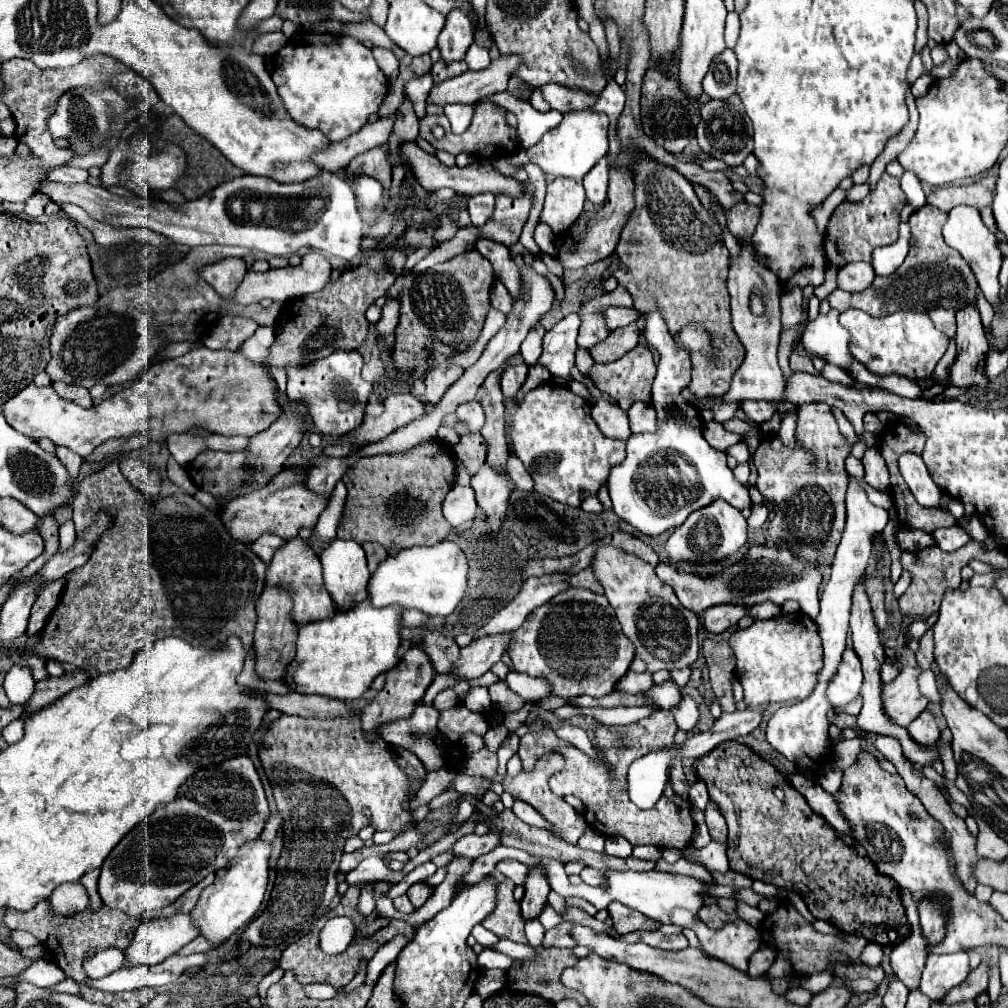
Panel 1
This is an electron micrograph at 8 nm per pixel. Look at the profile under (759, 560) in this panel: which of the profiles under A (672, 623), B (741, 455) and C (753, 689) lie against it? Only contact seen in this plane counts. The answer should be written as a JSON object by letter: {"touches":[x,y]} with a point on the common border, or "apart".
{"A":{"touches":[674,593]},"B":"apart","C":{"touches":[807,615]}}

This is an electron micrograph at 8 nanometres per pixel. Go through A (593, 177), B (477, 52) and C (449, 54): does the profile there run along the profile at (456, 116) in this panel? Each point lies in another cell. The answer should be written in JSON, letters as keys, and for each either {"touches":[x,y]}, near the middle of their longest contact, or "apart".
{"A":"apart","B":"apart","C":"apart"}

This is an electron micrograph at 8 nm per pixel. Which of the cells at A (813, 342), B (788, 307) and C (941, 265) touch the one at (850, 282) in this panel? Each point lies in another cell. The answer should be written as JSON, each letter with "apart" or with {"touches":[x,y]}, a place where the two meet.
{"A":"apart","B":"apart","C":{"touches":[857,291]}}

